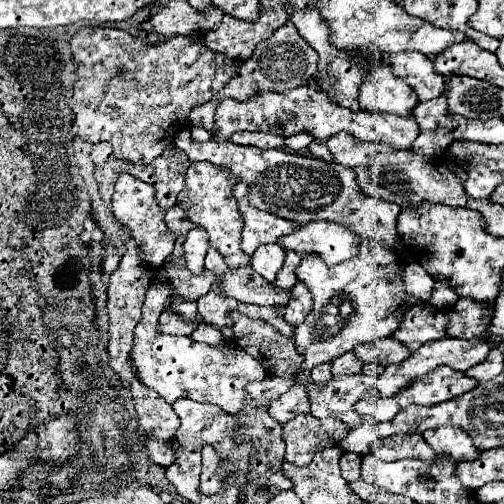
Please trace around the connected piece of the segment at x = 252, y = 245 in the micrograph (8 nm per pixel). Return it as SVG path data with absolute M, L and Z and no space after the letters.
M235 185L233 187L233 197L237 199L239 211L243 215L243 231L241 231L241 249L251 257L255 249L263 243L275 243L277 237L291 233L291 229L297 227L293 221L285 221L277 215L253 209L249 201L245 199L247 185Z

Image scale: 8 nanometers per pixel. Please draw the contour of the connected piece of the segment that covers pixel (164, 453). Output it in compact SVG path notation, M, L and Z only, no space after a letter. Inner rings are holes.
M149 441L147 451L149 451L149 459L161 467L169 467L175 461L175 453L173 453L171 445L161 445L157 441Z

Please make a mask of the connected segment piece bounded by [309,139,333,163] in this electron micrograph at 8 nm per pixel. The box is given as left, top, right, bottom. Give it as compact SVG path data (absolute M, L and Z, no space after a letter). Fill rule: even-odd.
M315 139L315 141L309 145L309 151L311 151L311 155L317 157L317 159L323 159L323 161L327 161L327 163L333 161L329 149L325 147L325 141L317 141L317 139Z

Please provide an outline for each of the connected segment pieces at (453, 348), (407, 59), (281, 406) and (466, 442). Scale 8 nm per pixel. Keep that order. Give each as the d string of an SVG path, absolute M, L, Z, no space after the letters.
M447 337L441 341L431 341L425 343L421 349L417 349L415 353L411 353L411 357L407 357L405 361L397 363L397 365L389 365L385 367L381 377L371 379L371 389L367 393L371 395L393 395L397 389L403 389L405 385L409 385L411 381L415 381L417 377L423 377L425 373L429 373L431 369L435 369L437 365L449 365L451 369L457 371L467 371L469 367L479 365L481 361L487 359L491 351L489 341L481 339L481 337L473 337L473 339L457 339L457 337Z
M399 51L389 55L389 65L395 77L403 79L419 97L429 101L445 91L445 79L435 73L433 61L415 51Z
M293 385L283 397L271 401L267 411L275 421L281 421L281 423L287 423L297 413L309 413L309 399L307 399L305 387Z
M441 427L441 429L429 429L423 433L425 441L433 447L437 455L447 453L453 461L471 461L477 457L477 449L473 449L471 437L457 427Z

